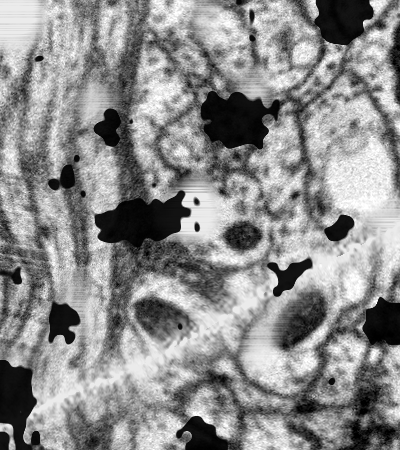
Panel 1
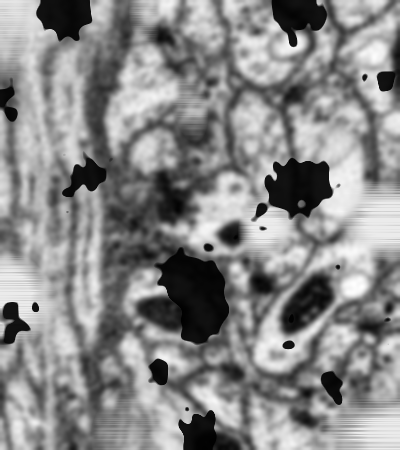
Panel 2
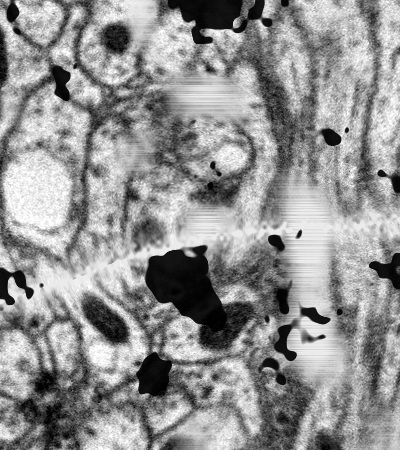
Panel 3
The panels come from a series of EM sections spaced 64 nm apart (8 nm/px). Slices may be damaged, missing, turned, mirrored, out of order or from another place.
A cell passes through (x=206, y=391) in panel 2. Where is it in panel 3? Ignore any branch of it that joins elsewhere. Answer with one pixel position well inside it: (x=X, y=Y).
(x=167, y=407)

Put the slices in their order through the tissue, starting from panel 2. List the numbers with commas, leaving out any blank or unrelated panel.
2, 1, 3

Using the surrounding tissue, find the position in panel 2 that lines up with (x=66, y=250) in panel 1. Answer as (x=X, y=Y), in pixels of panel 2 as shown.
(x=38, y=266)

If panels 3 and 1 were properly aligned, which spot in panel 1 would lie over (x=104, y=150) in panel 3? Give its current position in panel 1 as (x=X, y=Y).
(x=283, y=153)

